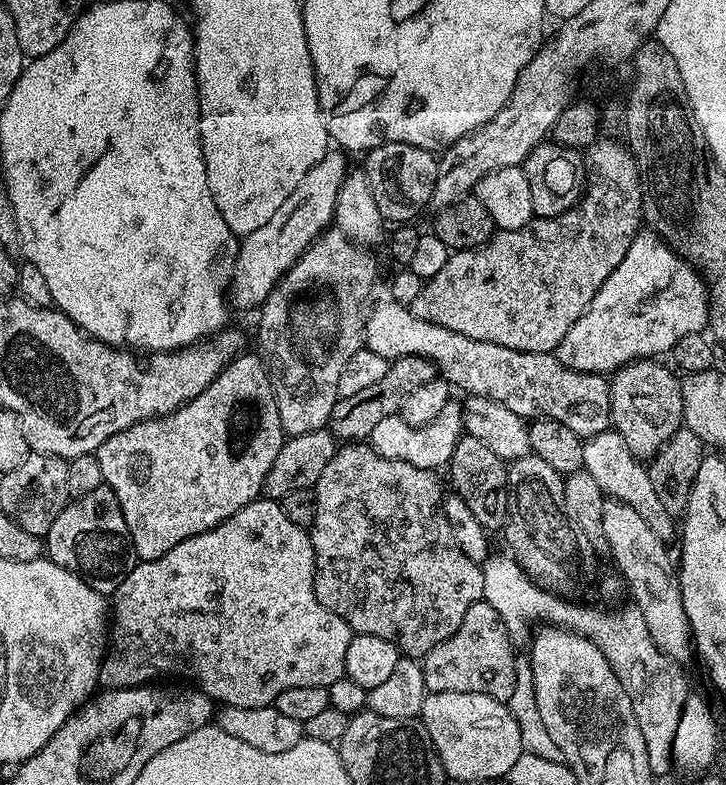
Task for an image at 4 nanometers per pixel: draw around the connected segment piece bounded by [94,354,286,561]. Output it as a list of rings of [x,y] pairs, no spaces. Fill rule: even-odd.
[[[237,355],[231,364],[227,364],[221,370],[220,376],[214,378],[214,382],[210,382],[210,386],[206,390],[202,390],[202,394],[198,394],[198,398],[194,398],[189,404],[185,404],[183,408],[172,413],[171,416],[144,420],[141,424],[130,426],[109,438],[94,453],[98,466],[102,466],[104,483],[108,485],[110,490],[114,490],[114,494],[118,498],[118,506],[122,510],[122,518],[126,518],[126,526],[130,530],[130,538],[132,539],[133,553],[141,561],[162,558],[162,554],[174,550],[174,546],[186,542],[186,538],[194,538],[198,534],[208,532],[211,528],[217,528],[223,520],[229,520],[235,512],[242,510],[263,493],[264,483],[274,466],[274,460],[278,458],[278,454],[284,446],[286,433],[282,426],[282,418],[278,418],[278,402],[272,389],[272,379],[268,377],[268,368],[259,355],[244,355]]]

